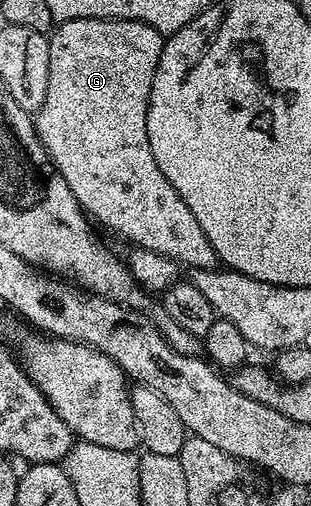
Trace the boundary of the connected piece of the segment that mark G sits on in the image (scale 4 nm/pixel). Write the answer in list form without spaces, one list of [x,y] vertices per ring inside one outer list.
[[[73,19],[62,22],[49,40],[49,91],[33,120],[40,143],[47,149],[57,171],[61,171],[65,183],[69,183],[69,191],[73,191],[83,212],[100,226],[103,224],[132,241],[132,246],[157,251],[157,255],[165,255],[180,266],[188,265],[191,271],[216,268],[220,260],[213,251],[213,243],[205,239],[205,231],[193,219],[193,211],[185,207],[181,195],[161,175],[161,167],[157,167],[157,159],[153,159],[149,147],[149,95],[161,59],[164,34],[140,21]]]

